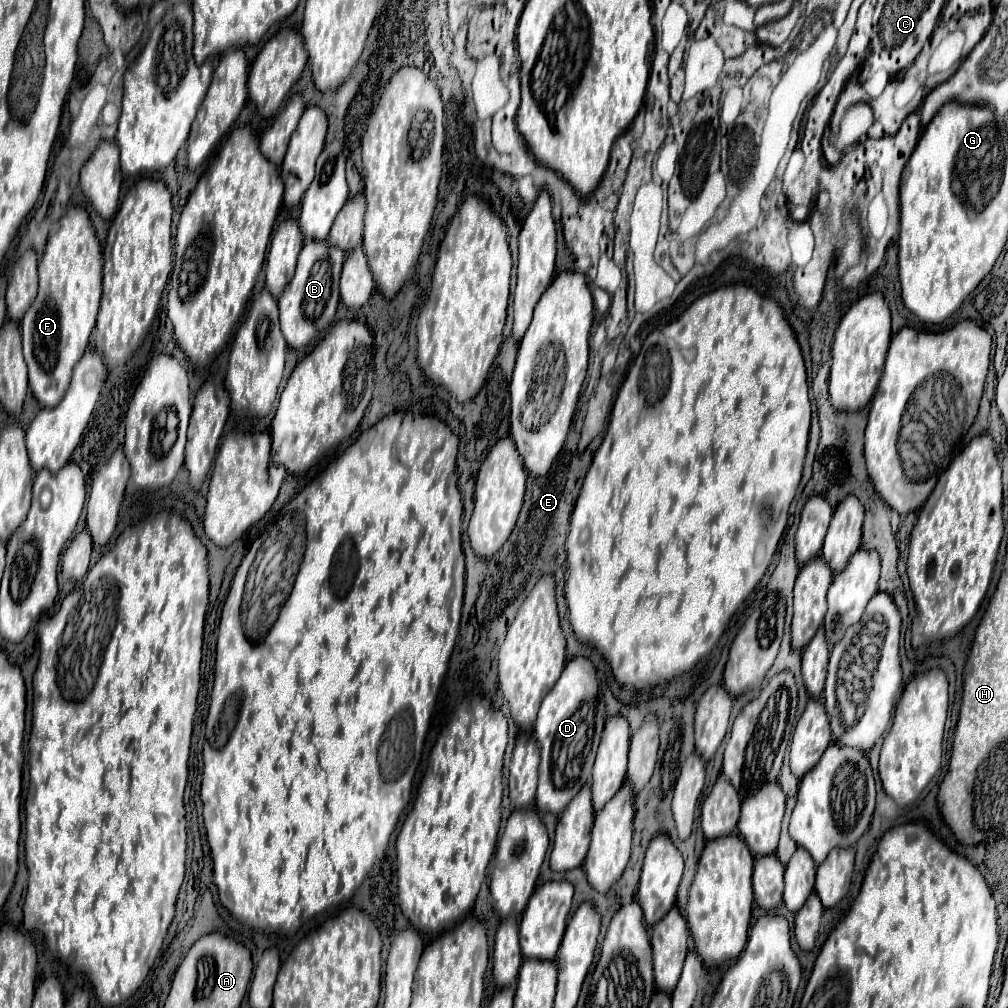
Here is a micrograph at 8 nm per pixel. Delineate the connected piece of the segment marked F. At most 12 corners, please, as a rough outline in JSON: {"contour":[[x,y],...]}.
{"contour":[[73,206],[21,320],[29,388],[61,402],[101,302],[101,246]]}

